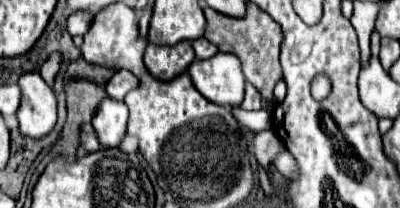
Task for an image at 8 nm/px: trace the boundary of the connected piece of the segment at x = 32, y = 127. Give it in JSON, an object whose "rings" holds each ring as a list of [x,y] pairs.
{"rings":[[[25,72],[21,78],[19,78],[19,86],[21,86],[21,106],[17,110],[17,118],[19,118],[19,130],[23,136],[27,138],[33,138],[33,140],[39,140],[43,136],[47,136],[55,122],[57,122],[57,100],[55,100],[55,94],[53,90],[45,84],[45,80],[41,78],[39,72]]]}

